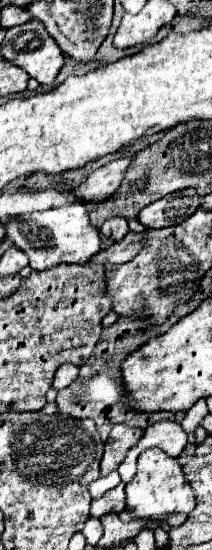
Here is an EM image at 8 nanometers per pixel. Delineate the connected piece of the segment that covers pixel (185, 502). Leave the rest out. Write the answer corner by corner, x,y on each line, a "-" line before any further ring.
146,449
138,457
138,471
126,485
126,505
136,511
136,517
162,519
168,513
190,513
194,509
194,493
188,485
178,457
168,457
162,449

